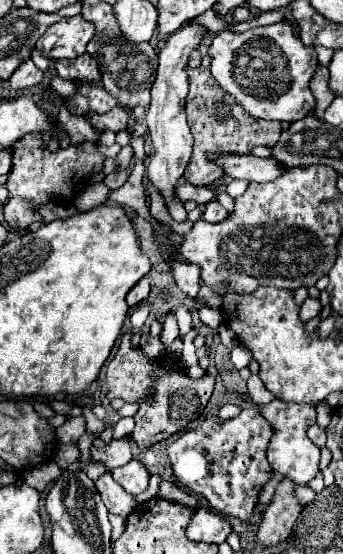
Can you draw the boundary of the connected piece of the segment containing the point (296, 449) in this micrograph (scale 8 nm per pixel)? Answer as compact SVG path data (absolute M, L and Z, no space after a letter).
M274 400L272 404L258 406L258 410L262 412L262 416L274 428L274 436L272 436L272 440L268 444L268 462L272 466L272 470L282 474L282 476L290 476L294 480L294 484L298 484L298 486L300 484L308 484L316 476L318 460L320 460L320 448L314 446L308 440L308 436L306 436L308 426L316 424L316 410L314 410L314 406Z

